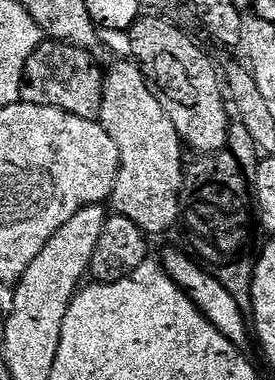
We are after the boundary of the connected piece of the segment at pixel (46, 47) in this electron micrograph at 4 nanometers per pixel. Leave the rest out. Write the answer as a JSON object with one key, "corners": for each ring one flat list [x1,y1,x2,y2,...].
{"corners":[[42,41,25,65,21,97,31,104,59,108,80,118,96,119,105,99,105,74,97,67,94,55,68,42]]}

